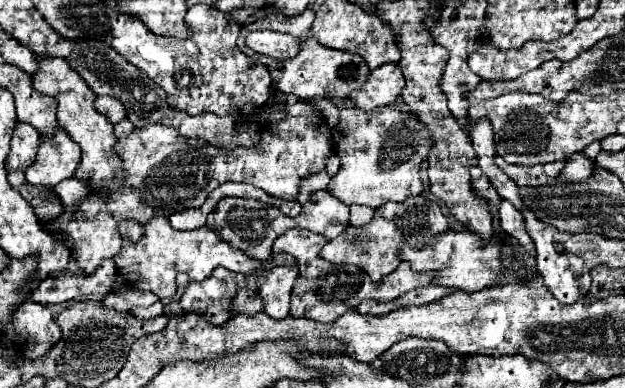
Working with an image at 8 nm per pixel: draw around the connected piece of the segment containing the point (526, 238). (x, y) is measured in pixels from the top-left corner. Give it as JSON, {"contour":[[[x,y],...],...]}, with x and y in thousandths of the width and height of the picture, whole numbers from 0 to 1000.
{"contour":[[[803,513],[797,528],[797,554],[800,554],[803,595],[826,611],[832,621],[832,631],[845,637],[845,652],[854,657],[854,626],[851,626],[848,606],[842,601],[842,585],[835,580],[835,554],[829,549],[829,539],[822,539],[810,513]]]}

